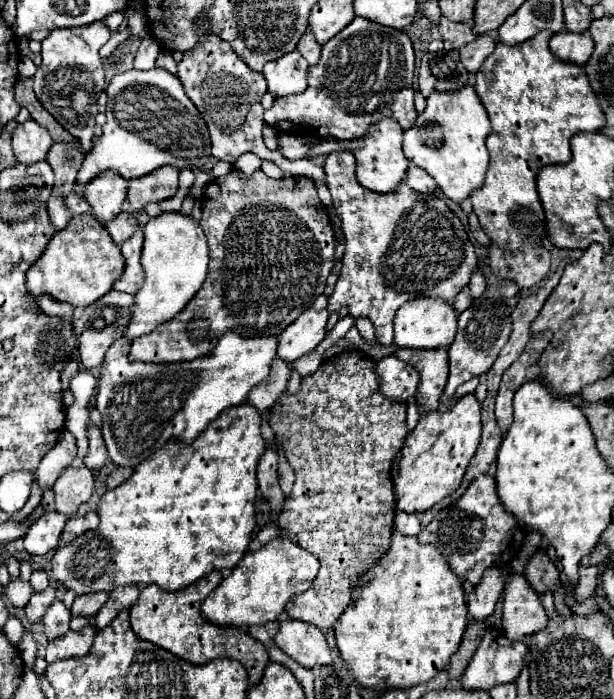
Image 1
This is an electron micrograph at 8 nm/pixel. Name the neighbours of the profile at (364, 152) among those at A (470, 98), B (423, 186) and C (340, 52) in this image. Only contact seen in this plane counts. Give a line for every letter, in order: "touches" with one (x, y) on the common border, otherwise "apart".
A: touches (402, 148)
B: touches (406, 172)
C: touches (383, 118)

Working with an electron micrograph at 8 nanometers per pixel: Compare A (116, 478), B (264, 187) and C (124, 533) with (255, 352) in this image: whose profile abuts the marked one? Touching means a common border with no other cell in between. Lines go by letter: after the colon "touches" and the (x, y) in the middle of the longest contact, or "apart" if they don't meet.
A: touches (125, 466)
B: touches (200, 355)
C: touches (202, 431)

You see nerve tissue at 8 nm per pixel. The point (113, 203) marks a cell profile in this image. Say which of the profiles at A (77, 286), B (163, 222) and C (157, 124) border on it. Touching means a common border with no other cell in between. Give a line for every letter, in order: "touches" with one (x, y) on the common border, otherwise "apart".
A: touches (97, 219)
B: apart
C: touches (104, 171)

